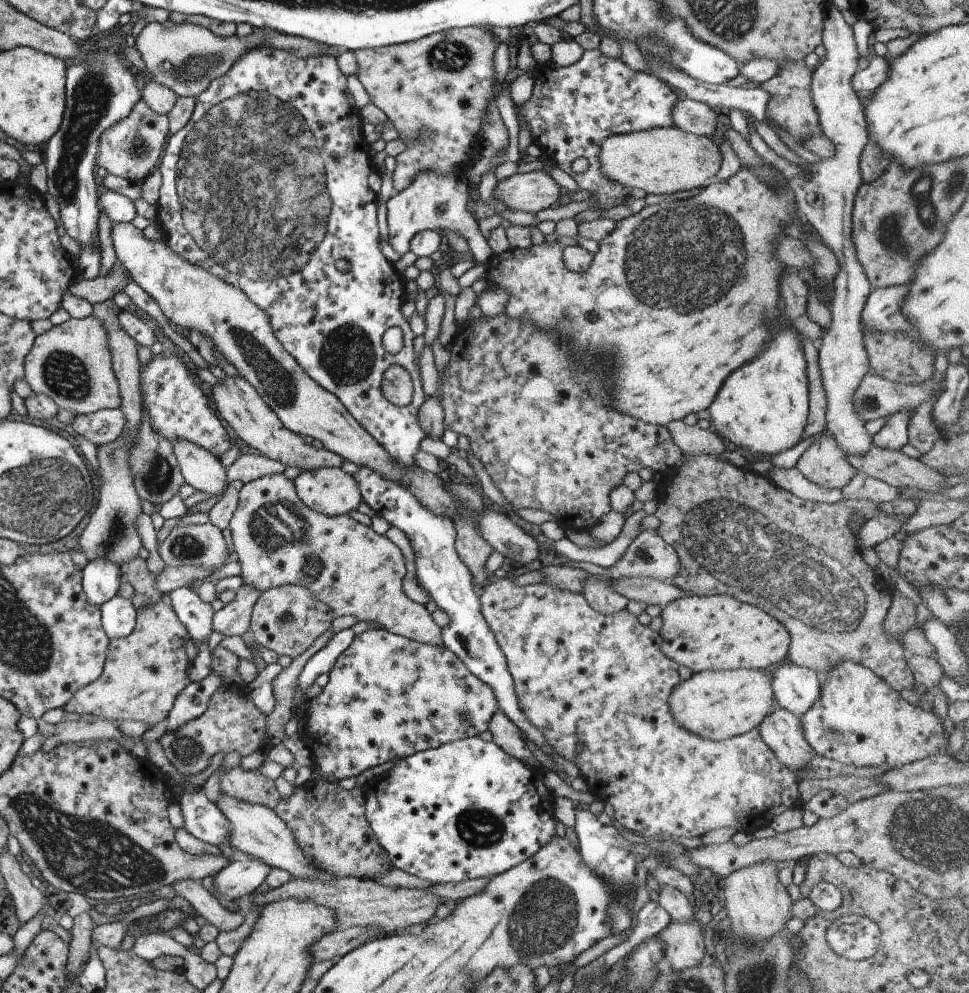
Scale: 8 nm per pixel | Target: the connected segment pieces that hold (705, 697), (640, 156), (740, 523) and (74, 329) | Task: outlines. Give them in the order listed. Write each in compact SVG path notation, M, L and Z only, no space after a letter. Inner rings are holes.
M756 669L704 670L693 673L673 689L668 698L670 714L688 732L725 741L750 732L774 712L772 673Z
M678 127L652 128L632 134L617 134L600 142L600 170L602 174L626 188L642 188L647 194L674 194L702 188L710 178L716 177L722 165L718 141L708 136L695 135Z
M672 420L667 428L674 444L684 454L684 464L678 468L672 482L668 486L659 486L655 512L660 519L657 528L660 538L674 547L680 560L680 572L670 578L672 584L686 595L728 594L770 613L790 634L787 656L792 664L812 669L821 676L838 668L842 660L852 660L878 674L892 690L912 690L922 698L918 707L933 710L930 695L916 690L904 645L884 632L884 618L888 616L893 599L884 591L884 582L876 578L878 575L862 559L848 526L853 515L861 516L865 521L872 519L882 510L880 504L846 498L834 504L822 504L798 498L776 487L766 476L720 460L721 452L728 445L712 427L704 430L699 425L690 426L684 420Z
M92 315L81 319L71 318L37 336L26 355L24 366L26 382L33 392L48 396L62 410L84 415L122 406L108 334L102 322Z

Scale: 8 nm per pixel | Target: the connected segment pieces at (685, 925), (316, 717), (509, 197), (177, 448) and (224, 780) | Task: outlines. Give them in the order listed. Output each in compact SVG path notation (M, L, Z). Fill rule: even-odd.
M695 918L688 922L670 920L658 936L664 942L664 956L676 972L700 965L709 944L702 938L701 923Z
M374 629L356 635L352 644L340 654L336 659L336 664L330 669L328 674L329 680L326 686L322 687L321 693L307 700L306 711L303 714L304 720L301 728L303 729L304 744L308 746L313 756L313 765L316 770L320 770L322 781L338 783L341 779L359 776L367 768L374 768L384 764L384 762L392 762L392 760L400 760L414 753L438 748L449 742L462 740L464 737L475 737L489 729L490 720L499 713L498 702L496 702L496 694L492 692L492 688L484 684L480 678L474 676L470 672L468 666L443 644L432 646L432 644L424 644L416 640L410 640L404 636L396 635L388 632L386 629Z
M544 170L536 172L513 174L505 180L502 179L494 192L492 198L506 204L506 208L512 211L538 212L550 208L558 202L562 190L554 182L552 176Z
M178 440L171 445L186 484L197 493L218 496L224 492L228 485L227 468L222 466L220 458L188 440Z
M240 765L223 770L219 781L222 792L232 798L262 804L271 809L280 802L281 796L274 781L264 776L260 767L256 770L243 770Z

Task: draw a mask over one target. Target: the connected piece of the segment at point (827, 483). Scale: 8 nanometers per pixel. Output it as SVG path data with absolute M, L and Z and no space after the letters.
M820 433L816 434L814 443L800 456L795 467L808 480L824 488L844 488L857 473L835 438Z

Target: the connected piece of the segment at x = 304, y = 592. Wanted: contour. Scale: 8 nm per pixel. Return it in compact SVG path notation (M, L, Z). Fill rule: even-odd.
M284 585L268 589L258 597L258 602L252 609L250 632L257 644L277 655L290 656L293 659L306 652L314 640L332 626L335 617L330 606L316 600L306 586Z

